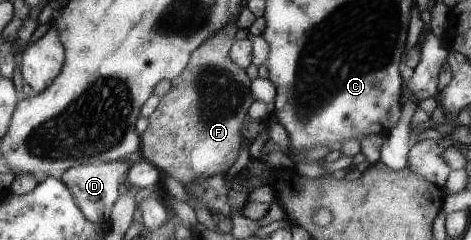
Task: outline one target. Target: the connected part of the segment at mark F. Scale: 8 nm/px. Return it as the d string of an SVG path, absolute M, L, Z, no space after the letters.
M236 18L229 20L222 30L214 33L206 42L192 54L190 63L171 81L168 93L161 96L156 109L149 116L148 128L142 133L142 158L158 167L164 174L173 176L184 186L200 177L206 178L218 173L226 174L227 170L238 158L238 144L240 140L240 128L243 127L248 106L252 104L250 94L250 78L244 70L240 70L229 52L236 42L237 28Z

